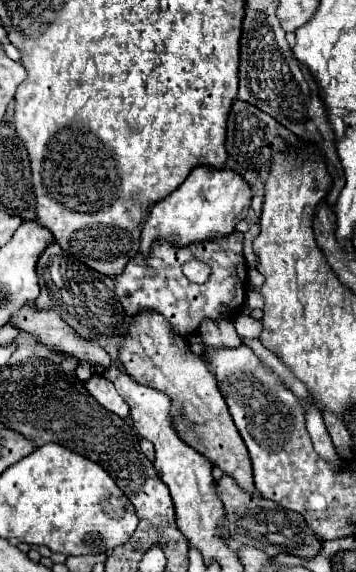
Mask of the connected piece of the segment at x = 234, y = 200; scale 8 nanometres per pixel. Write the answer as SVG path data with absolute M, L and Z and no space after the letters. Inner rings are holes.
M197 166L173 194L153 206L141 232L139 254L147 256L151 252L151 244L159 240L167 240L173 246L183 248L187 244L223 238L235 230L249 206L251 190L237 172L227 168L215 170L209 166Z

